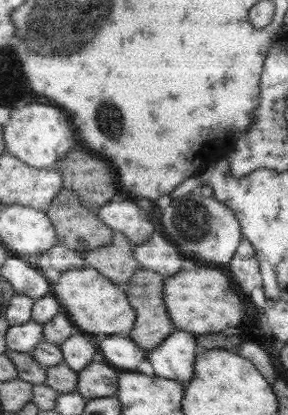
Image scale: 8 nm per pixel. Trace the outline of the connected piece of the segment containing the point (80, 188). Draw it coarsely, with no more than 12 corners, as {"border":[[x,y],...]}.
{"border":[[68,151],[53,168],[90,210],[118,192],[115,169]]}

